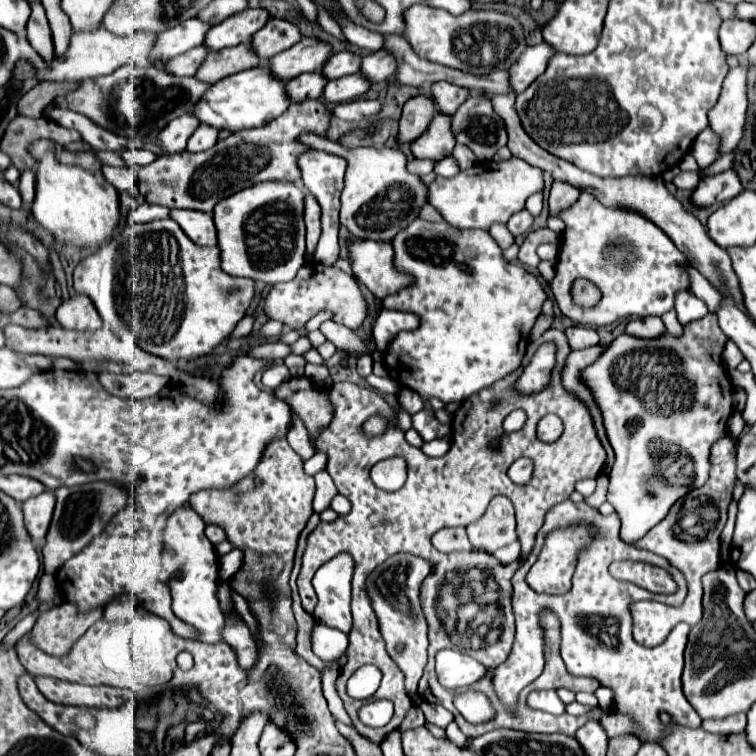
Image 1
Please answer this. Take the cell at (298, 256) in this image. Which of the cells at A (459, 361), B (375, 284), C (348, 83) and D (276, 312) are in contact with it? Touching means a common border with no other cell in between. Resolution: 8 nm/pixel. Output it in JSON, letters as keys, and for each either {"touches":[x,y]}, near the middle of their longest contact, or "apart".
{"A":"apart","B":"apart","C":"apart","D":{"touches":[291,279]}}

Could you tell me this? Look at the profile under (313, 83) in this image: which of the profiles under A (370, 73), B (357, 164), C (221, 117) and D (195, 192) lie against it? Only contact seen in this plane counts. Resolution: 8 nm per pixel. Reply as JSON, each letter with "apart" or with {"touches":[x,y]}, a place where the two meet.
{"A":"apart","B":"apart","C":{"touches":[285,93]},"D":{"touches":[304,101]}}

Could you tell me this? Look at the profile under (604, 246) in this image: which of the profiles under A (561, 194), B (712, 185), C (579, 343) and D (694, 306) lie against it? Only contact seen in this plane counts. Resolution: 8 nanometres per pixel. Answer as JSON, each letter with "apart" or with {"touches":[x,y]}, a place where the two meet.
{"A":{"touches":[569,205]},"B":"apart","C":{"touches":[583,325]},"D":{"touches":[676,294]}}

